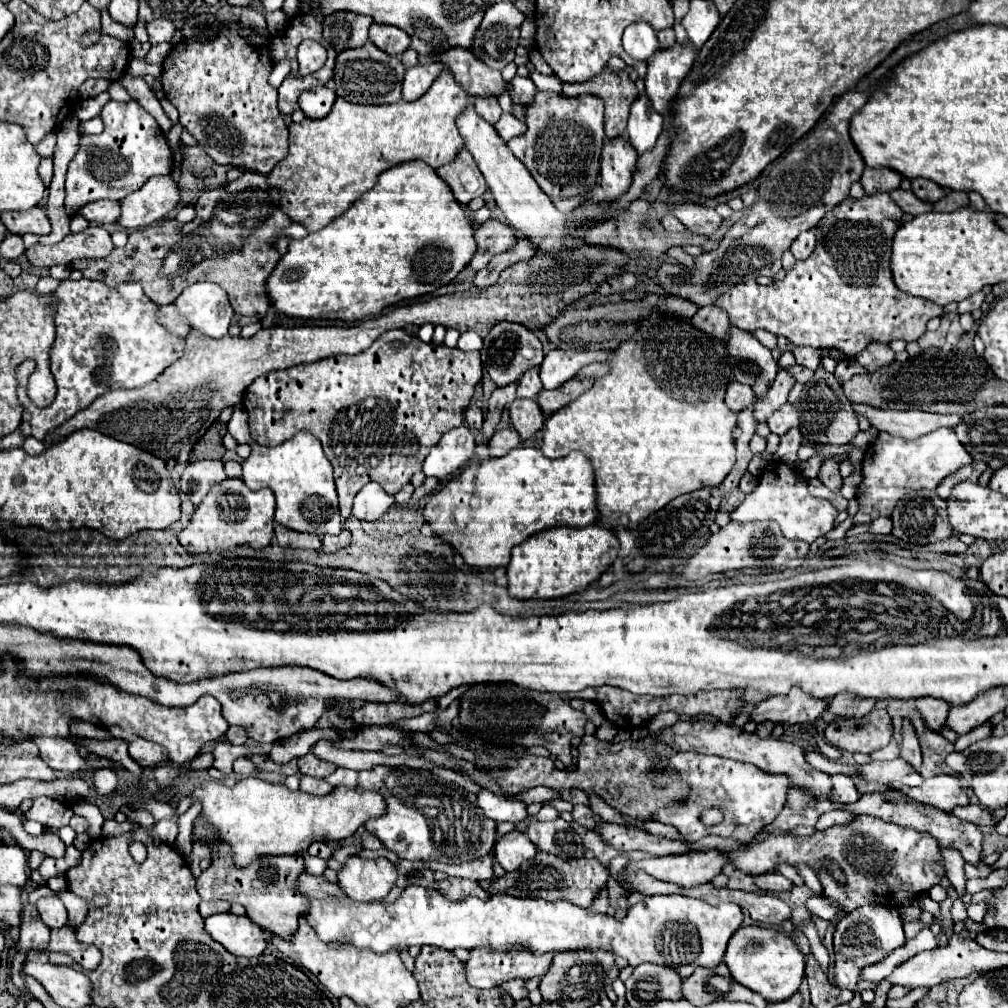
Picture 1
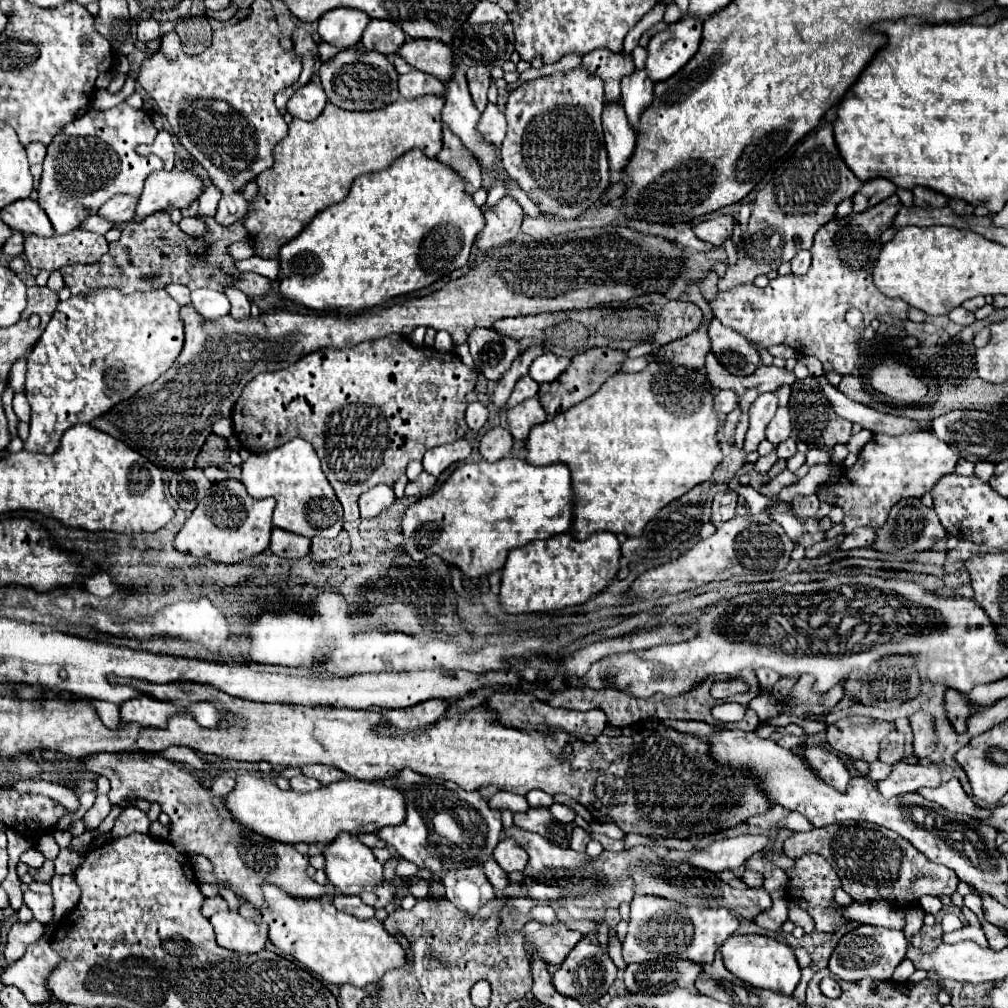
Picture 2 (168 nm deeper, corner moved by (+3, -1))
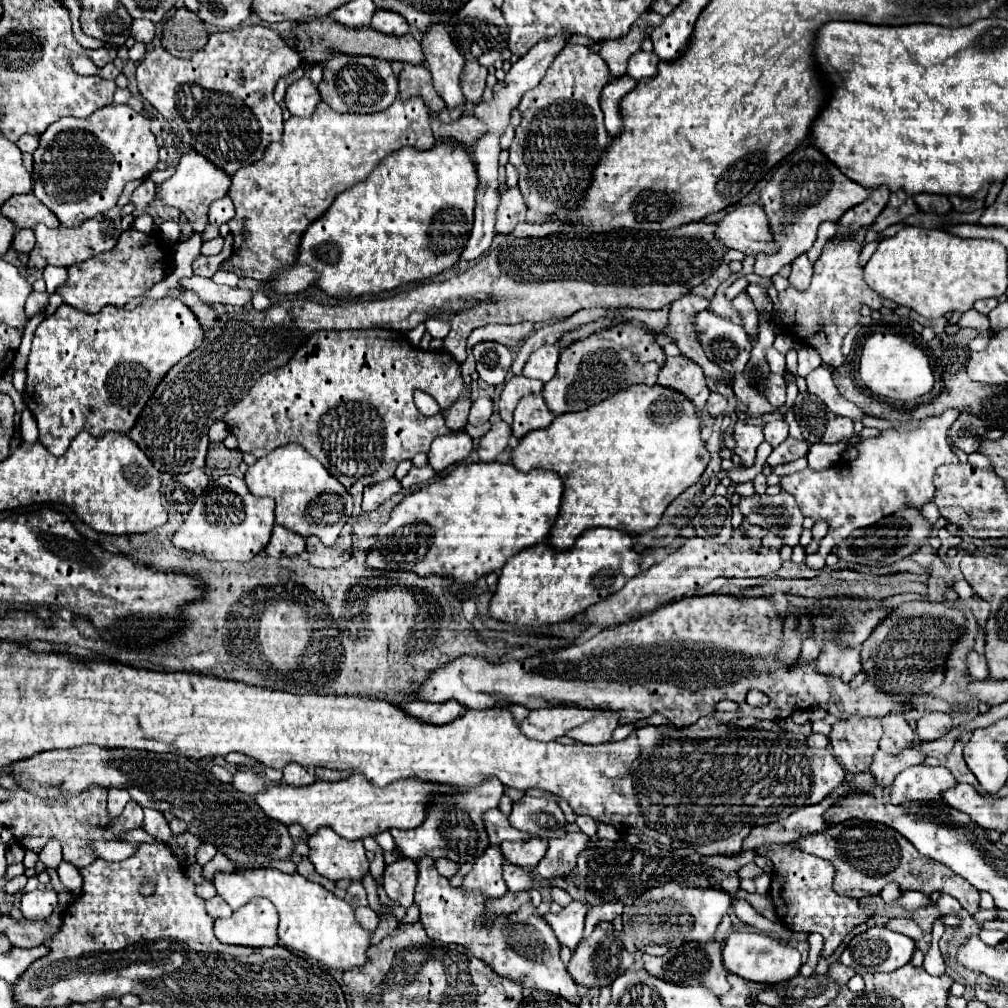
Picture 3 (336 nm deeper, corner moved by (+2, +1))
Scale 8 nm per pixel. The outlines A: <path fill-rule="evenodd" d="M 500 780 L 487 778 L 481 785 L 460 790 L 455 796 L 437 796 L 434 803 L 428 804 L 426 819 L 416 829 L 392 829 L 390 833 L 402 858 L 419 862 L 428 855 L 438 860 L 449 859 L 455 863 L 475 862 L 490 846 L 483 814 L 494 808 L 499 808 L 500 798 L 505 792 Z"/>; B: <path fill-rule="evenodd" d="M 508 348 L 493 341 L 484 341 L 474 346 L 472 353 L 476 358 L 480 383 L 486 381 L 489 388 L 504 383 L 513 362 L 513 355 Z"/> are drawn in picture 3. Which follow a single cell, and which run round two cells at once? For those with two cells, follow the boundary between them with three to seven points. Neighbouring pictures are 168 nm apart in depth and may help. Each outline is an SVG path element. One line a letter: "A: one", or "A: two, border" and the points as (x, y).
A: one
B: one

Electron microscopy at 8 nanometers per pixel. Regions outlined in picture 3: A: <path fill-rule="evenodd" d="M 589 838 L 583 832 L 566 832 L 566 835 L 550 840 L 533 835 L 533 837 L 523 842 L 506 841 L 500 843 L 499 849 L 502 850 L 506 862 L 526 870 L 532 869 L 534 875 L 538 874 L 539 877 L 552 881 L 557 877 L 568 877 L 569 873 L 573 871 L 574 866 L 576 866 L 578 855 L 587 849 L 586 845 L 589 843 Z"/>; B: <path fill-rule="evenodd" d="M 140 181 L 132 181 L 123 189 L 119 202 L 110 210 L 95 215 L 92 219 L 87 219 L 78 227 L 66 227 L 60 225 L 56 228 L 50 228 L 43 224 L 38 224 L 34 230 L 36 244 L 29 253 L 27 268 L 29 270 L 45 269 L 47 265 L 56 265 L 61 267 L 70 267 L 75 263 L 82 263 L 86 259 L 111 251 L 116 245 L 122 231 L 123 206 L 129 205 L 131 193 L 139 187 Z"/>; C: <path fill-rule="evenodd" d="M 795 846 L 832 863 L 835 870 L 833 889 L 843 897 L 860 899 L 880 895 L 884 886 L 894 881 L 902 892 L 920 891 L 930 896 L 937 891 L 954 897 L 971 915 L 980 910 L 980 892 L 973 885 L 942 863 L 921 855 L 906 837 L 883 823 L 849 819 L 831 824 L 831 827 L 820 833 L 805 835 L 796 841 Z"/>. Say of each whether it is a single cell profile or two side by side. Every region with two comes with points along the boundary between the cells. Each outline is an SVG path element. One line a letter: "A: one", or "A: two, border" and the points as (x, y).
A: two, border (548, 840), (547, 850), (533, 870)
B: one
C: one

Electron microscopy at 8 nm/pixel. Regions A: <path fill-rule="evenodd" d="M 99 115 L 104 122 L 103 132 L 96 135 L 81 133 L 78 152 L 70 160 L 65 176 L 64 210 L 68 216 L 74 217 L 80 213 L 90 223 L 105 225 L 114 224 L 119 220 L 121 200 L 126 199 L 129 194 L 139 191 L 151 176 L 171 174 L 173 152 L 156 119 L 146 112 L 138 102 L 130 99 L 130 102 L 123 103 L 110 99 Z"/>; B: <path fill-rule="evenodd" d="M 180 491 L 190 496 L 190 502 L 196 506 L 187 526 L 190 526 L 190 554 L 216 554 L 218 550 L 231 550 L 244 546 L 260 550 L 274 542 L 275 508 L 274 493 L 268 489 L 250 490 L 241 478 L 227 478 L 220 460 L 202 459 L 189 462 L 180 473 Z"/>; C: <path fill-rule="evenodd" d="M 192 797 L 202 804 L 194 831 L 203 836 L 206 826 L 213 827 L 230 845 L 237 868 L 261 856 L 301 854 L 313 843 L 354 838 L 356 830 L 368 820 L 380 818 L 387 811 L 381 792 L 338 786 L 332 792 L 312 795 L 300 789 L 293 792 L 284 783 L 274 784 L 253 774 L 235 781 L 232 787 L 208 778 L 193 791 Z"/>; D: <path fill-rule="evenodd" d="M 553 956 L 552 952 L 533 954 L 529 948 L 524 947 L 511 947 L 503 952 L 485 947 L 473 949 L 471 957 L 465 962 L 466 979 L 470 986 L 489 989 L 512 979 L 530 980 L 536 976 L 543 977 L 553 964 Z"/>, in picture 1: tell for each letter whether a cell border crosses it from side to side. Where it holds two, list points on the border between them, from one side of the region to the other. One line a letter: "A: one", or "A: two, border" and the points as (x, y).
A: two, border (120, 203), (111, 198), (97, 199), (83, 206), (79, 210), (80, 212)
B: two, border (226, 478), (216, 483), (201, 499), (197, 507)
C: one
D: one

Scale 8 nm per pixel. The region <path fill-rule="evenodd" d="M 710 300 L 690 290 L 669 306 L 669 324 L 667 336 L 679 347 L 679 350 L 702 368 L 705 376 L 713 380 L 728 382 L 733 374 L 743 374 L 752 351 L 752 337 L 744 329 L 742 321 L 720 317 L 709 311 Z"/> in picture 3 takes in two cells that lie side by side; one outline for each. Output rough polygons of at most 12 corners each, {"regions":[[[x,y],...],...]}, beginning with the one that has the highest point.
{"regions":[[[690,290],[669,306],[667,336],[702,368],[705,376],[728,382],[704,354],[694,318],[710,300]],[[705,310],[694,328],[722,371],[743,374],[753,341],[742,321]]]}

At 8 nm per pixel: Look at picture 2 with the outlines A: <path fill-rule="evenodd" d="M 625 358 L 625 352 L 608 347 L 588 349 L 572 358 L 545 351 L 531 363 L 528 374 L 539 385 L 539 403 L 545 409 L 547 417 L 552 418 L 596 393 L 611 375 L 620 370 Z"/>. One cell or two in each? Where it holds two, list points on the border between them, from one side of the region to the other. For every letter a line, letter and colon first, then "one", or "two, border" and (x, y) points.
A: two, border (572, 358), (567, 368), (556, 380), (542, 383), (539, 386)

